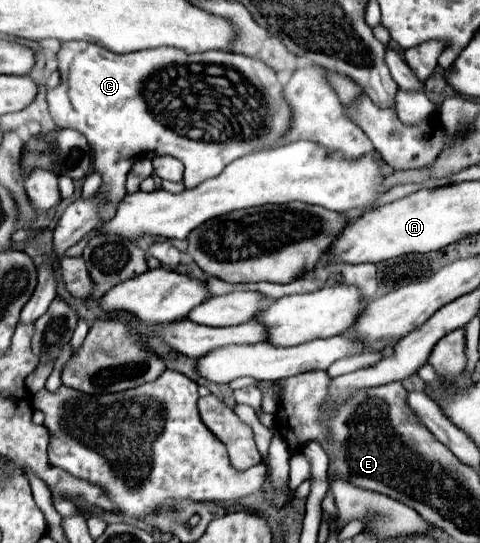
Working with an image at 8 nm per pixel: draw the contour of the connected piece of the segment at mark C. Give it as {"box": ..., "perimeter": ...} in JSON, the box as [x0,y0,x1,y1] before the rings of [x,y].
{"box":[48,41,290,221],"perimeter":[[[62,41],[60,51],[56,53],[56,59],[58,59],[58,71],[60,71],[62,81],[56,89],[48,91],[50,115],[52,115],[52,119],[56,121],[58,127],[82,131],[86,135],[92,151],[94,151],[94,169],[102,173],[102,191],[104,191],[104,197],[108,201],[108,207],[102,209],[102,221],[112,219],[112,215],[116,211],[116,203],[120,203],[120,199],[126,195],[126,189],[124,189],[126,175],[140,155],[148,155],[148,157],[172,155],[172,157],[180,159],[185,167],[182,182],[185,188],[192,189],[196,185],[200,185],[202,181],[206,181],[208,177],[216,177],[234,159],[238,159],[242,155],[248,155],[252,151],[260,151],[260,149],[276,143],[286,133],[288,123],[290,123],[290,109],[286,107],[286,101],[282,99],[282,85],[280,85],[276,73],[270,67],[266,67],[264,63],[254,61],[246,55],[238,55],[238,53],[230,53],[230,51],[204,51],[204,53],[188,55],[186,51],[180,51],[176,47],[154,47],[154,49],[142,49],[142,51],[118,55],[118,53],[112,53],[112,51],[102,49],[102,47],[98,47],[94,43],[88,43],[88,41]]]}

